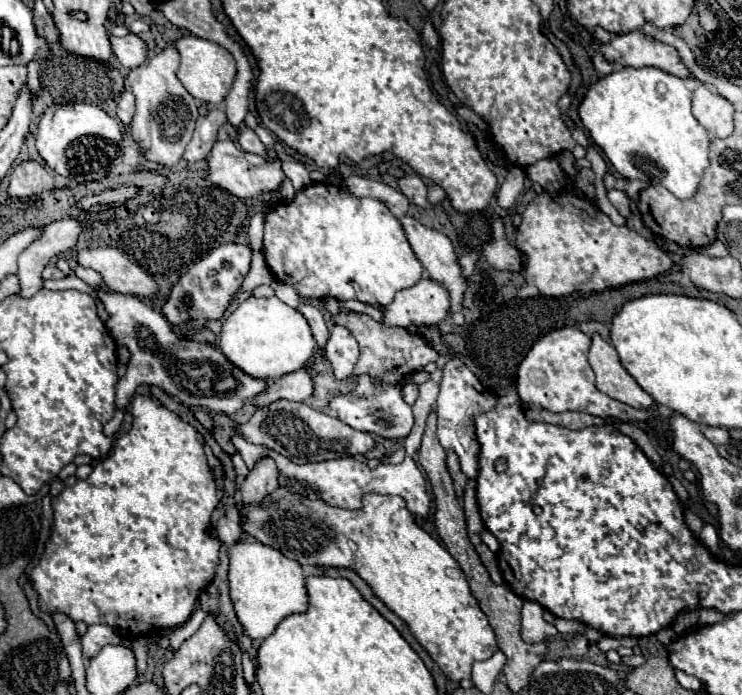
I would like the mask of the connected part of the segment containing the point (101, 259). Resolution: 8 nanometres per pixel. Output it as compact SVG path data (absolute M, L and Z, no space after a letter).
M100 246L94 248L94 252L80 252L80 266L96 270L104 284L120 294L134 294L152 300L158 290L156 282L116 248Z

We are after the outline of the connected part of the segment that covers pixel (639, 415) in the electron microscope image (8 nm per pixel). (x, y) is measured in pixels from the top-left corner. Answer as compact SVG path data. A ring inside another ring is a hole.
M572 326L552 330L544 338L540 338L530 348L530 352L526 354L526 358L522 360L516 373L515 387L518 388L520 400L526 404L542 406L550 412L576 410L576 412L590 412L592 416L600 416L600 418L618 418L624 422L658 418L656 410L652 410L652 412L634 410L634 408L602 394L594 386L594 372L588 364L588 348L590 348L590 338Z

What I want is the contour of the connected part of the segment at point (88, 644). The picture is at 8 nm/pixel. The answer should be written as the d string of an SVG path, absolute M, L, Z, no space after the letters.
M92 624L88 626L88 632L82 636L82 656L92 660L104 646L118 644L120 636L114 628L104 624Z

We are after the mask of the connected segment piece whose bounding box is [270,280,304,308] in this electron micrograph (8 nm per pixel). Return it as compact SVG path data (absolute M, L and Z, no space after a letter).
M272 280L272 284L270 284L270 286L274 288L276 296L278 296L282 302L286 302L288 306L292 306L292 308L296 308L298 304L302 304L302 302L304 302L304 300L294 292L294 288L290 288L288 284L282 284L282 282Z

